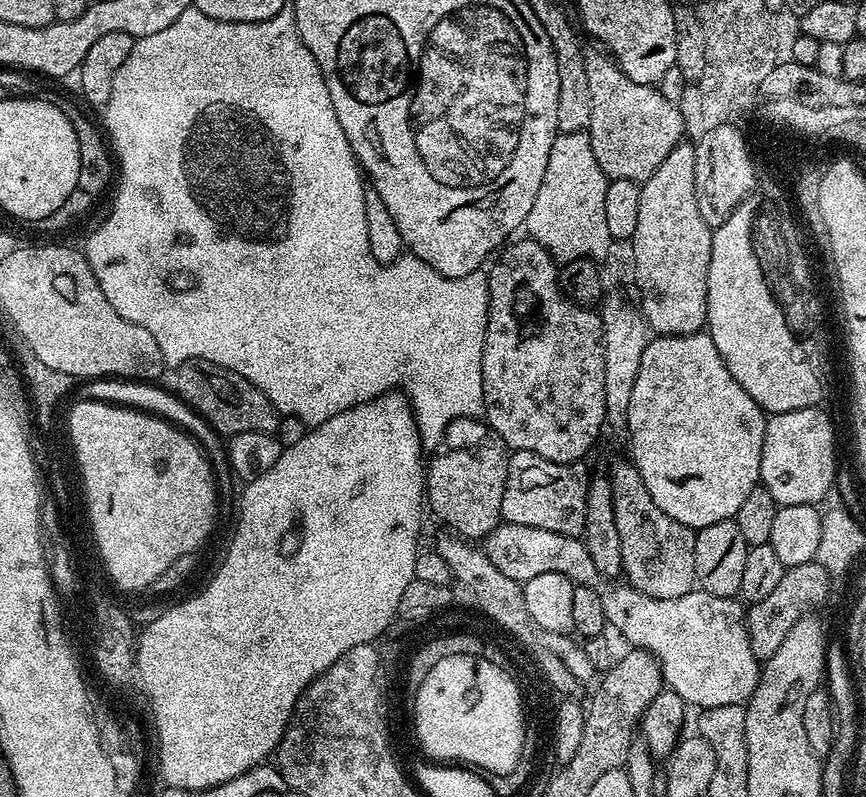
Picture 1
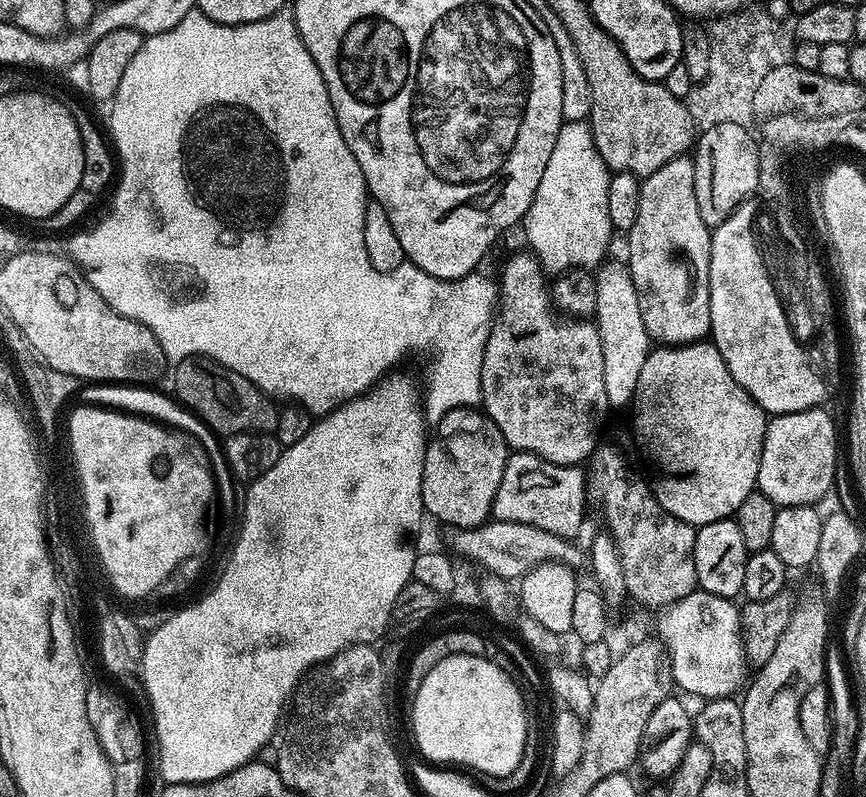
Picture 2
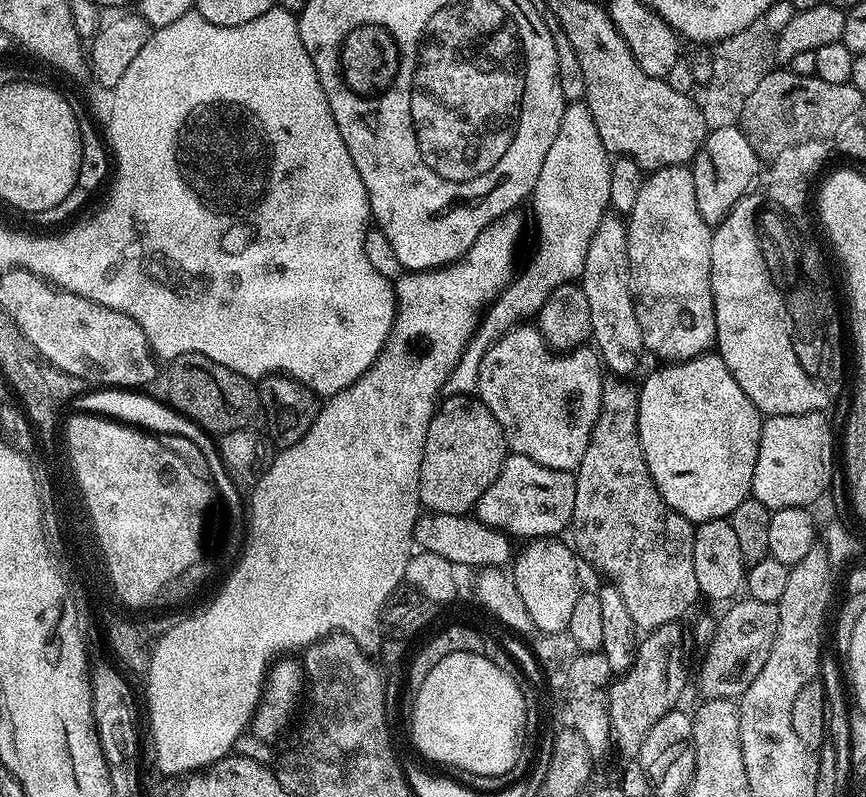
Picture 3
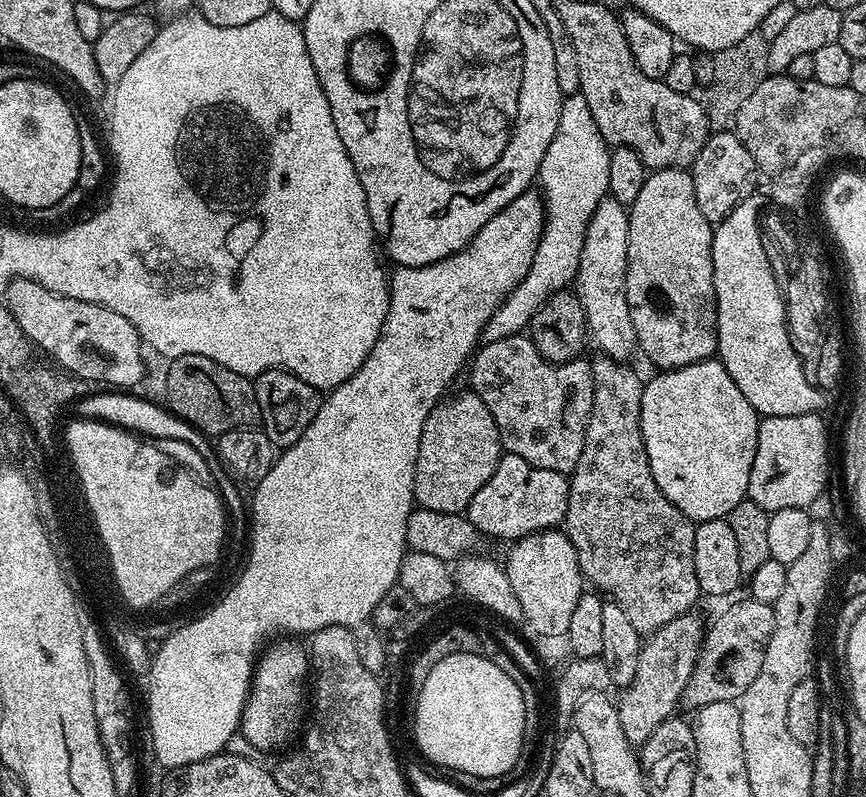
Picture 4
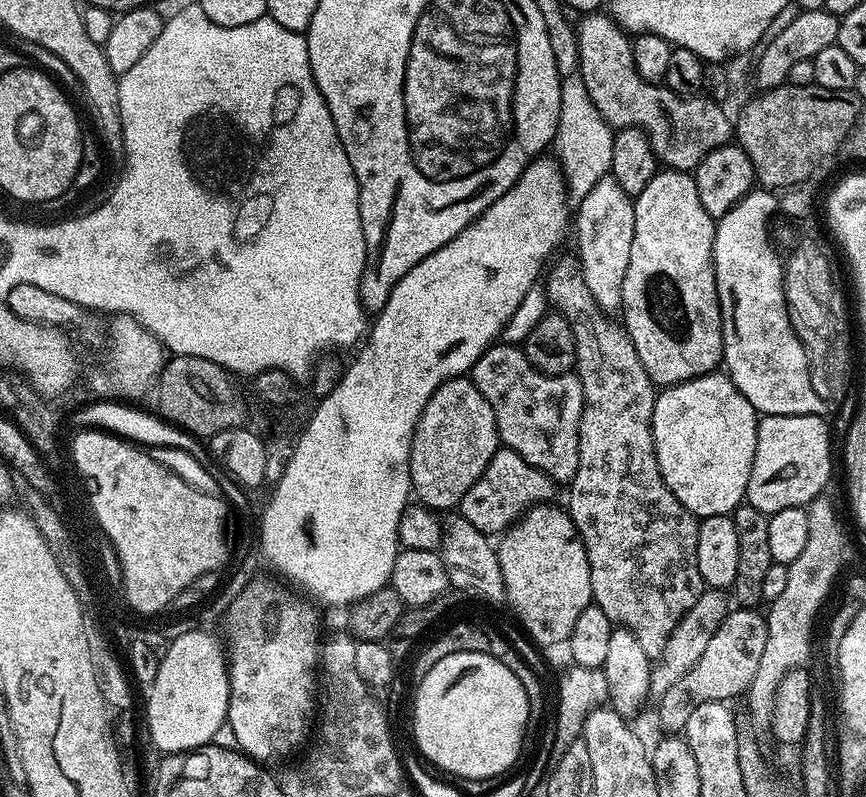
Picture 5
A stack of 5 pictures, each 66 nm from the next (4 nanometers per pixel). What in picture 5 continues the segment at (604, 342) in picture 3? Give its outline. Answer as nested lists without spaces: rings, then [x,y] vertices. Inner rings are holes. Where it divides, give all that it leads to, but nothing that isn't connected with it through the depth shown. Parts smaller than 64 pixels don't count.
[[[607,174],[579,201],[578,216],[576,218],[575,215],[574,218],[578,240],[578,253],[576,254],[580,262],[583,280],[597,306],[606,314],[612,314],[612,311],[617,311],[620,308],[622,283],[626,276],[626,267],[629,266],[631,242],[634,238],[634,204],[633,197],[622,190],[622,186],[619,186],[613,176]]]

